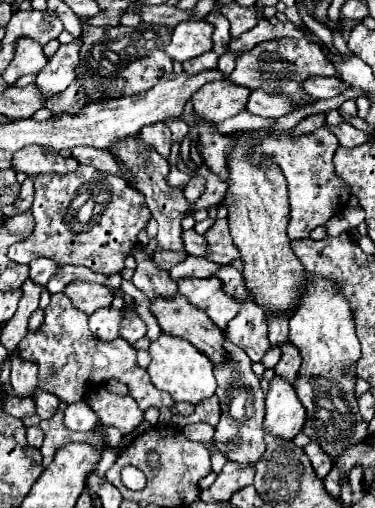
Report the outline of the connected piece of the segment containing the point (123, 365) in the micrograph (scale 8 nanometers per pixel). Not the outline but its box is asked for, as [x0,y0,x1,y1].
[20,293,174,409]

